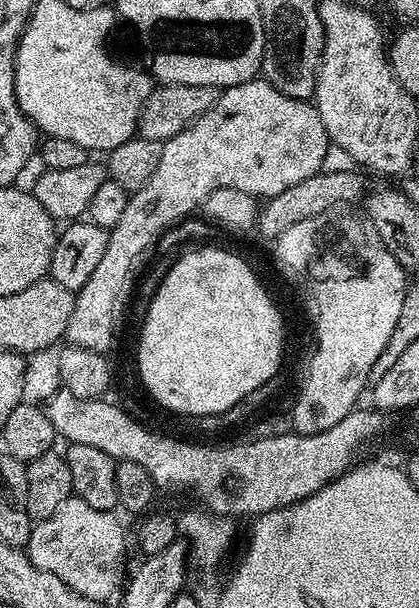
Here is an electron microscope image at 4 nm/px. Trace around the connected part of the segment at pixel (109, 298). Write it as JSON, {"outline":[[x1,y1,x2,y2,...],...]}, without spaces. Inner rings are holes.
{"outline":[[263,77,251,79,242,85,223,88,216,96,216,104,210,109,206,109,206,113,202,113,202,117,194,120,189,127,182,129,182,133,178,133,173,139,165,139,163,144,164,148,162,149,162,158,158,161,158,169,154,169,154,174,150,176,150,181,146,181,146,185,142,185,142,189,129,194,126,210,122,212,118,225,114,225,108,232,106,250,102,252,102,258,98,260,98,266,94,268,94,273,91,277,86,280,86,285,82,285,82,289,75,292,74,313,70,313,70,325,68,326,66,336,67,342,73,347,81,347,82,349,90,349,91,351,101,353,111,352,111,347,116,343,116,334,120,331,120,322,124,319,124,306,128,303,128,294,132,291,132,278,135,277,136,270,143,265,144,254,150,249,152,251,157,246,157,240,167,229,175,227,177,223,183,220,187,220,193,214,191,211,195,207,197,210,203,204,204,199,210,197,210,193,214,193,214,189,222,189,223,187,226,189,238,189,242,193,250,193,257,197,277,195,294,185,298,185,298,181,306,181,306,177,319,173,325,166,324,158,328,155,328,147,330,148,330,140,326,129,322,125,322,117,316,111,315,106,306,99,286,97,286,93,274,89,274,85,270,85,267,79]]}

